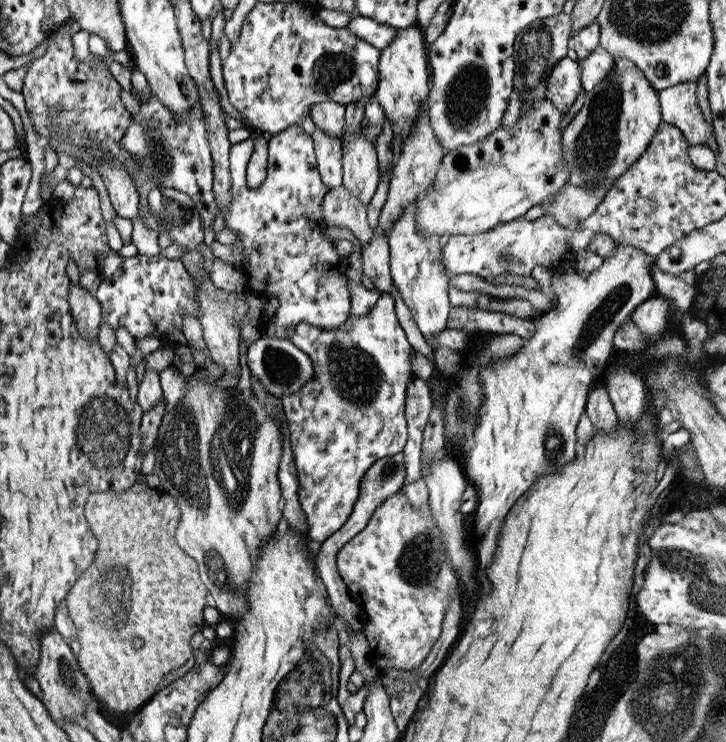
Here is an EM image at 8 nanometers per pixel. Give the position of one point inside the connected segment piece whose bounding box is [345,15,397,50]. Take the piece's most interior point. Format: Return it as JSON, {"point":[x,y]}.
{"point":[378,35]}

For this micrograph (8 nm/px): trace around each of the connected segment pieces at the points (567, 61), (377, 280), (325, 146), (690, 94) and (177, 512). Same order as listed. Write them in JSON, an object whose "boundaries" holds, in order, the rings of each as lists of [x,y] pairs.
{"boundaries":[[[[569,57],[561,58],[542,85],[545,99],[558,110],[568,110],[583,89],[581,83],[581,64]]],[[[377,226],[376,230],[378,235],[374,234],[370,243],[362,248],[362,271],[380,292],[396,298],[396,288],[390,273],[389,240],[380,227]]],[[[319,128],[314,129],[311,138],[317,156],[317,169],[327,190],[334,190],[342,184],[343,151],[342,139],[338,136],[324,134]]],[[[685,82],[668,88],[665,88],[660,93],[661,115],[664,122],[673,124],[686,137],[687,145],[693,144],[708,144],[710,140],[710,126],[704,119],[704,114],[696,100],[697,83]]],[[[134,484],[126,491],[102,492],[102,494],[92,494],[85,504],[85,517],[97,538],[97,551],[95,561],[72,585],[65,598],[65,604],[69,610],[69,615],[77,627],[77,640],[81,643],[77,661],[81,671],[86,675],[89,682],[89,689],[95,699],[98,699],[109,709],[117,713],[137,712],[150,702],[152,696],[156,694],[156,688],[162,682],[162,678],[172,670],[182,670],[186,662],[192,660],[193,649],[190,646],[190,639],[196,632],[200,632],[205,626],[202,611],[206,605],[208,591],[206,585],[201,581],[198,563],[177,543],[175,534],[181,519],[181,510],[177,506],[175,498],[162,491],[160,488],[151,488],[142,484]]]]}

